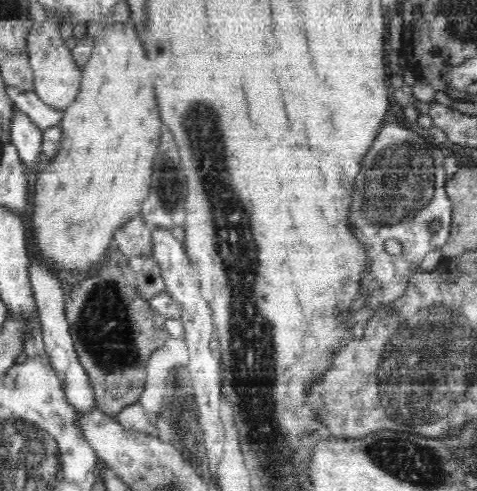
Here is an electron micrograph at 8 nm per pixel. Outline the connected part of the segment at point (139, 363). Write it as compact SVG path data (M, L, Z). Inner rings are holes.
M104 264L94 276L83 277L83 281L75 286L70 298L65 303L65 317L79 362L89 376L95 393L95 402L105 416L116 418L117 414L138 402L146 384L146 366L150 352L156 346L164 346L170 334L165 328L165 317L153 311L149 301L144 299L133 285L125 266Z

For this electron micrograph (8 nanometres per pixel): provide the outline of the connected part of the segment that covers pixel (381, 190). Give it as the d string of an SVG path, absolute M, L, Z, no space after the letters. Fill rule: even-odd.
M388 120L388 124L384 124L378 140L372 146L372 152L368 154L368 164L364 164L364 172L360 172L360 180L356 180L354 184L354 206L350 208L350 225L354 226L354 235L364 244L368 255L368 266L364 268L360 292L365 296L364 306L370 305L374 314L382 305L404 294L412 276L421 272L420 264L426 254L442 248L451 231L452 201L446 192L447 179L444 173L444 157L447 151L444 143L436 144L436 140L427 134L427 131L419 126L412 128L412 125L416 124L404 124L404 120ZM434 220L440 222L440 228L430 231L428 224ZM390 238L402 244L401 254L385 255L384 242Z

